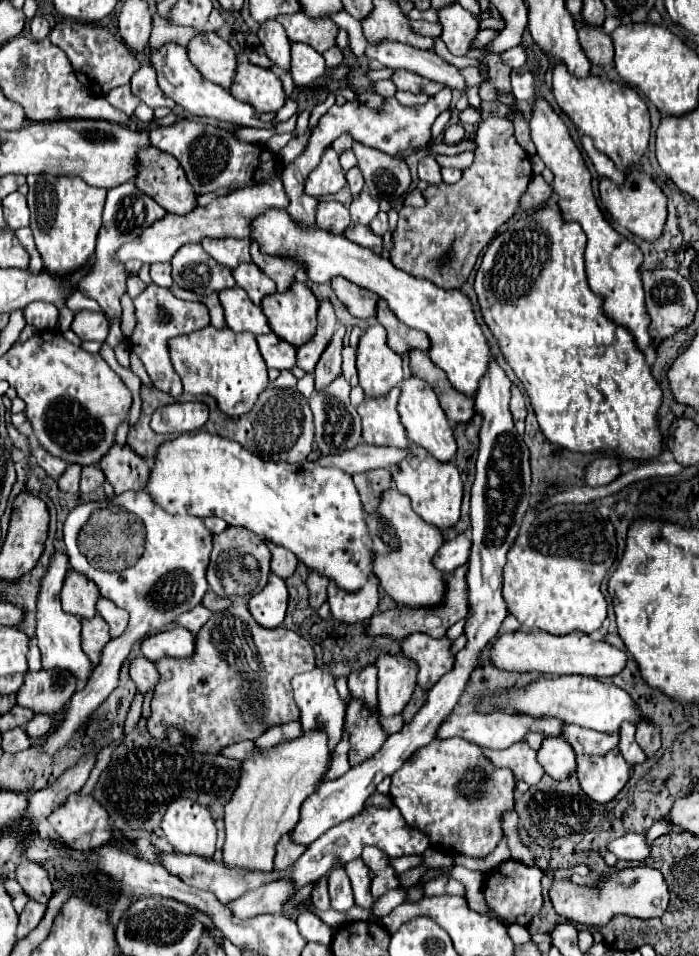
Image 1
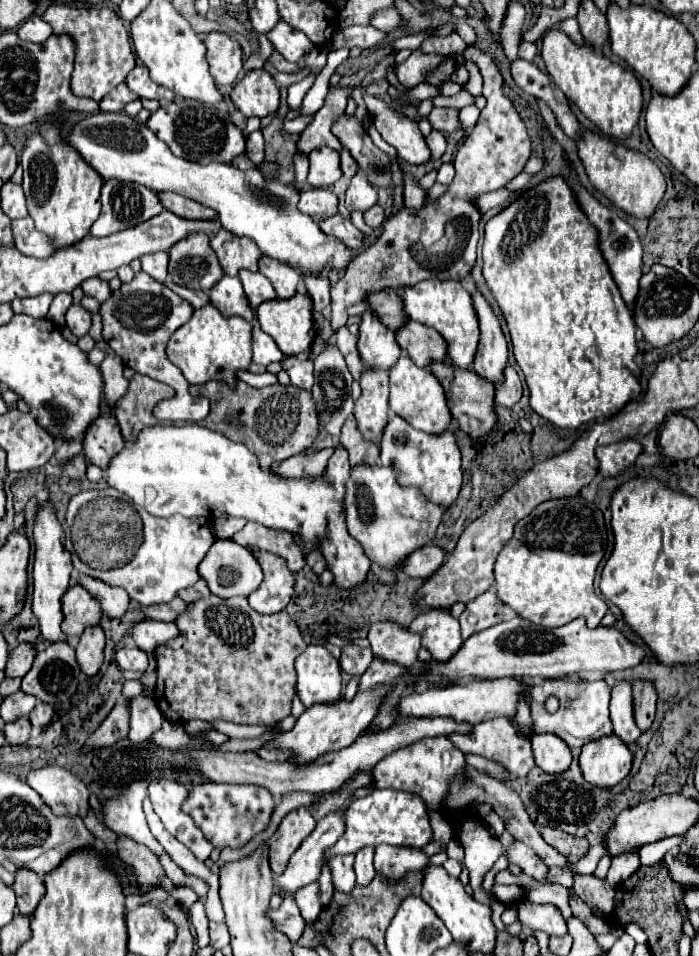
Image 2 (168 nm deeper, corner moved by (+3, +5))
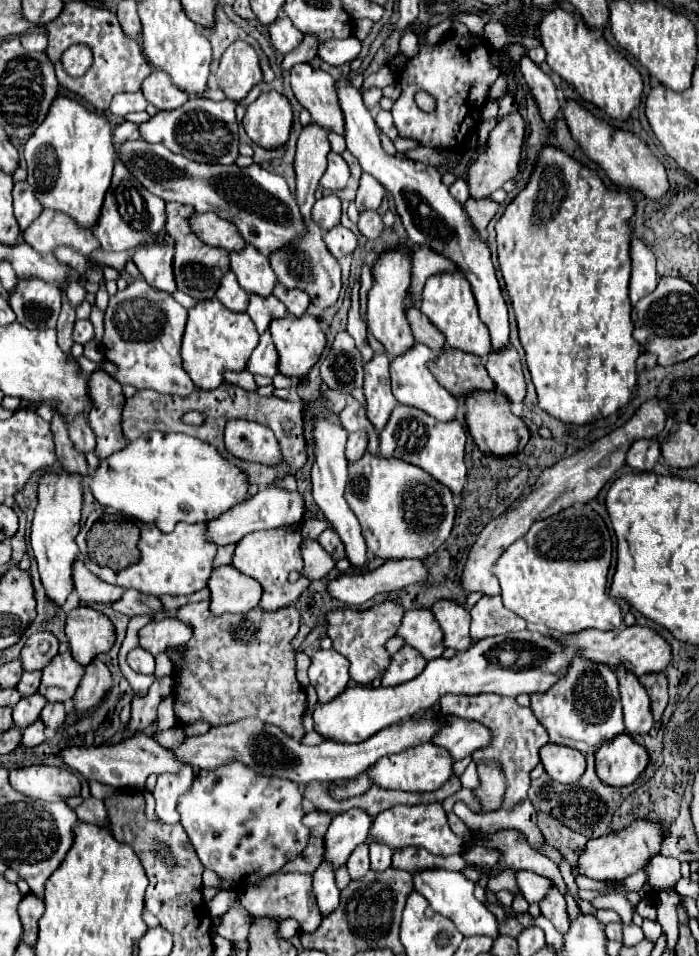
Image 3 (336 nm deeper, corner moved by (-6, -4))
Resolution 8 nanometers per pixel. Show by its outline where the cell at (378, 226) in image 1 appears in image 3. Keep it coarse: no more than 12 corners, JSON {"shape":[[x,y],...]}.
{"shape":[[376,210],[360,212],[358,230],[374,240],[382,234],[382,218]]}

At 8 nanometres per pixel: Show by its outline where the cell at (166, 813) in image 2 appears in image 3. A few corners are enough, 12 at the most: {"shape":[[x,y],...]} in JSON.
{"shape":[[184,764],[158,776],[152,796],[156,814],[168,824],[180,822],[178,796],[194,782]]}

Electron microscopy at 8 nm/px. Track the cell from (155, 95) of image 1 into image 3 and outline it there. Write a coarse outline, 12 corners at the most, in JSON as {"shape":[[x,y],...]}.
{"shape":[[162,70],[142,84],[146,100],[158,110],[180,108],[188,94]]}

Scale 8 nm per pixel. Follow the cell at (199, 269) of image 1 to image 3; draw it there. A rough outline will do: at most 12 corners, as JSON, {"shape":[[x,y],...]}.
{"shape":[[166,204],[166,232],[176,242],[174,278],[194,300],[214,298],[230,270],[226,250],[190,228],[196,210]]}

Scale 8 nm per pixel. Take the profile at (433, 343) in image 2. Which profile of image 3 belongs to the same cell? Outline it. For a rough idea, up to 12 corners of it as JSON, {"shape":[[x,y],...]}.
{"shape":[[444,350],[430,364],[454,396],[496,390],[482,358]]}

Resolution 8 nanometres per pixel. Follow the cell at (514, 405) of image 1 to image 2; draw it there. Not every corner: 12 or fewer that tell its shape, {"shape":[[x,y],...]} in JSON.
{"shape":[[507,367],[495,401],[511,409],[521,399],[521,379]]}

